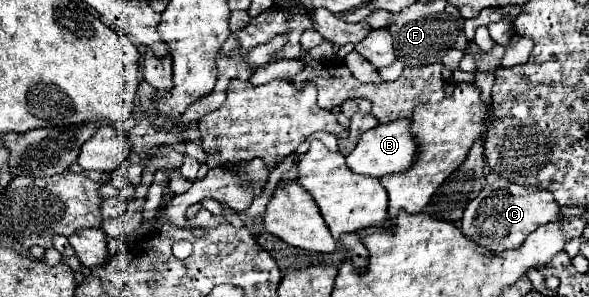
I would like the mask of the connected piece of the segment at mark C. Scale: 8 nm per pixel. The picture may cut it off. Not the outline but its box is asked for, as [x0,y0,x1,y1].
[461,171,567,251]

